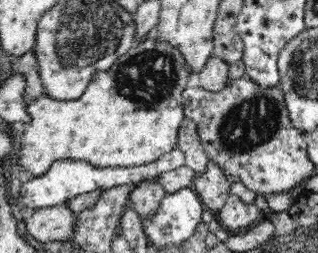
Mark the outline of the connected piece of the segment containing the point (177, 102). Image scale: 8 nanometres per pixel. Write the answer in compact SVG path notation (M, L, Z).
M148 38L146 42L140 42L140 44L138 44L136 48L132 48L128 54L124 54L124 56L114 62L108 70L94 74L86 91L83 92L78 100L56 100L46 94L42 94L27 105L30 122L24 123L25 131L21 139L20 164L22 168L28 170L34 177L50 170L50 166L58 160L83 160L84 162L89 162L92 166L102 167L140 166L158 160L163 154L177 148L177 130L180 128L182 120L185 119L182 93L186 90L191 75L192 73L190 73L184 55L182 55L177 48L170 48L168 44L154 44L154 40Z

